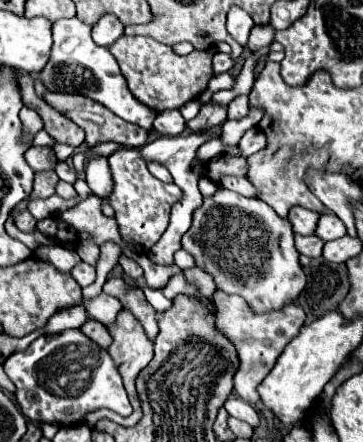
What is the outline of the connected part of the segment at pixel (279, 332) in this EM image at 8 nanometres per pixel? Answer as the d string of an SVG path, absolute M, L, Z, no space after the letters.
M215 292L213 294L213 304L215 304L215 314L217 314L217 328L233 340L233 344L237 346L239 352L239 360L241 366L235 374L235 392L251 402L257 404L259 402L259 394L257 394L257 386L259 382L267 376L267 372L273 368L275 360L279 358L279 354L283 352L283 348L289 344L291 338L295 338L305 322L305 312L301 306L297 304L287 304L277 312L269 312L269 314L253 314L249 308L245 308L245 302L239 296L233 294L225 294L225 292Z

